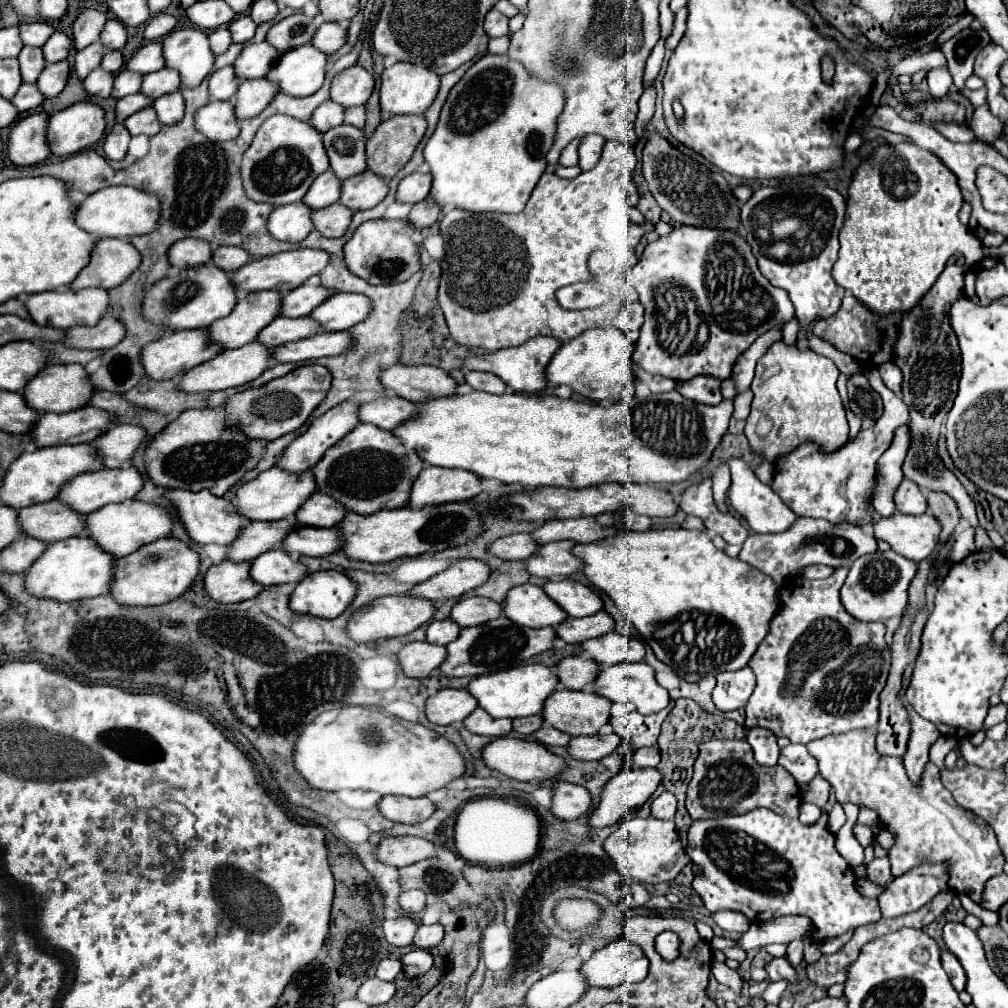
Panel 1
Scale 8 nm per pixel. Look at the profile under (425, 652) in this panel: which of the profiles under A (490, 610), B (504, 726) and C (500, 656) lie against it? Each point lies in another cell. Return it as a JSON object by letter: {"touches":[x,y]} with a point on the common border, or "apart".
{"A":"apart","B":"apart","C":{"touches":[444,659]}}

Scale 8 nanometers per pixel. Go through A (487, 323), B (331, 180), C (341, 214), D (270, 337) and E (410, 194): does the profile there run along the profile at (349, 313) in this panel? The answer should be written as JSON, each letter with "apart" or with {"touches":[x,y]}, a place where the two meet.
{"A":"apart","B":"apart","C":"apart","D":{"touches":[316,321]},"E":"apart"}

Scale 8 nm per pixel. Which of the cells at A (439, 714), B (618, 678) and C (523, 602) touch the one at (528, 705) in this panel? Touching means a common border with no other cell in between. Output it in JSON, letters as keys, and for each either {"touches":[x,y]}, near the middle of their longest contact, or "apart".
{"A":{"touches":[473,696]},"B":"apart","C":"apart"}

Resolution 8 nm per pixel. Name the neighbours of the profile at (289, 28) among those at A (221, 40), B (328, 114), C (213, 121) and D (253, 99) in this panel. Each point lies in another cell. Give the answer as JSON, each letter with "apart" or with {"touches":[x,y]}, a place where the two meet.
{"A":"apart","B":"apart","C":"apart","D":"apart"}

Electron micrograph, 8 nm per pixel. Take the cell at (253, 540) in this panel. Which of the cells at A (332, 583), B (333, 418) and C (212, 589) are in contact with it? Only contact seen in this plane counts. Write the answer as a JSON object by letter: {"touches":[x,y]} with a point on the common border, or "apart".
{"A":"apart","B":"apart","C":{"touches":[239,561]}}

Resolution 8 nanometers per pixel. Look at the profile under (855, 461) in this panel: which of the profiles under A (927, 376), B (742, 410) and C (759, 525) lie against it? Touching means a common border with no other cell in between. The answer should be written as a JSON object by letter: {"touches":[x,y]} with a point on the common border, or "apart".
{"A":{"touches":[908,408]},"B":"apart","C":{"touches":[783,501]}}

